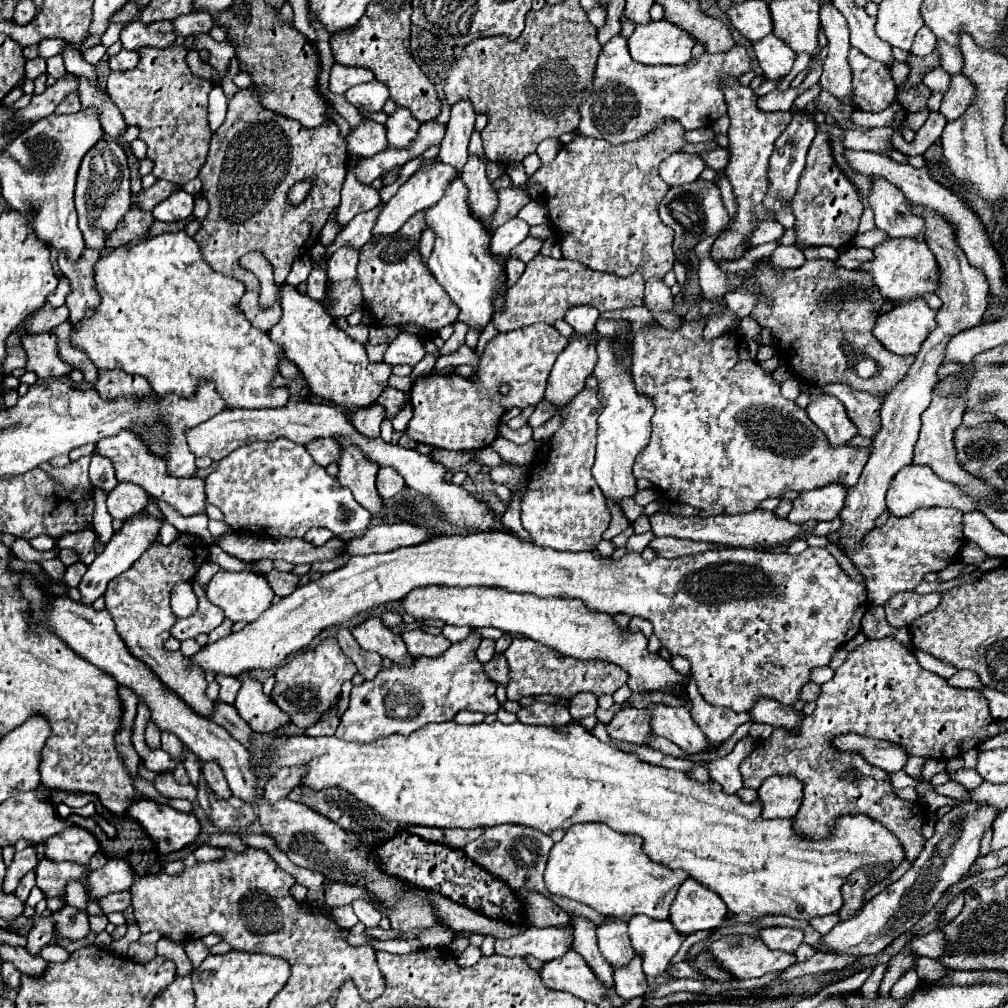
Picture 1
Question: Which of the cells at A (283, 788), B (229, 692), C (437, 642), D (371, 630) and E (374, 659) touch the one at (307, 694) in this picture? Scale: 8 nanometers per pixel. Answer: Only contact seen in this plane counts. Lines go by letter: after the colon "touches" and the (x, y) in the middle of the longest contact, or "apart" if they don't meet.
A: apart
B: apart
C: apart
D: apart
E: touches (346, 654)

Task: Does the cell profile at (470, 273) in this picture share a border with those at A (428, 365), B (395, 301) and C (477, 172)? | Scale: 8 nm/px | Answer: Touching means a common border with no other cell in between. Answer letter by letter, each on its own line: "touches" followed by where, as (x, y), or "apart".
A: apart
B: touches (443, 289)
C: touches (471, 205)

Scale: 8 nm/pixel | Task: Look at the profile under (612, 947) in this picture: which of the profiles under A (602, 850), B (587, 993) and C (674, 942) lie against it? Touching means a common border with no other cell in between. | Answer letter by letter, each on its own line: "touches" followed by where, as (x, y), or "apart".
A: touches (617, 916)
B: apart
C: touches (629, 937)

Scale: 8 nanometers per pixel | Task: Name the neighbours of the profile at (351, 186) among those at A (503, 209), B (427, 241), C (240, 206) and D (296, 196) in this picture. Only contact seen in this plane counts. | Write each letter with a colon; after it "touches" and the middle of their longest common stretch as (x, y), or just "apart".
A: apart
B: apart
C: touches (341, 191)
D: apart

